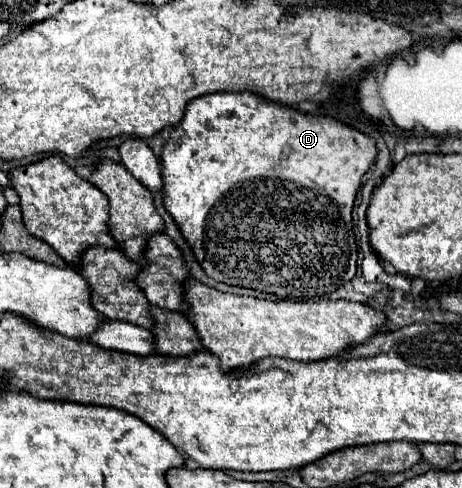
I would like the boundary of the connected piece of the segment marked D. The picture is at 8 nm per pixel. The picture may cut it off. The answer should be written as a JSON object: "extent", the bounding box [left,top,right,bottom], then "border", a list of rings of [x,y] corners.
{"extent":[161,92,377,300],"border":[[[237,92],[237,94],[205,94],[201,98],[193,98],[187,104],[183,120],[177,124],[177,128],[171,134],[171,140],[163,146],[161,152],[161,176],[163,176],[163,194],[165,194],[165,208],[179,224],[183,236],[187,238],[189,246],[195,252],[195,258],[207,272],[207,276],[231,284],[231,286],[245,286],[259,292],[271,292],[279,298],[295,298],[295,300],[307,300],[307,298],[323,298],[329,292],[345,286],[355,272],[357,272],[357,244],[353,236],[353,224],[351,224],[351,208],[357,194],[357,188],[361,186],[361,178],[369,170],[369,166],[375,162],[377,148],[375,140],[353,128],[347,126],[335,118],[321,116],[321,114],[305,114],[297,108],[289,108],[281,102],[265,100],[263,96],[249,94],[249,92]]]}

